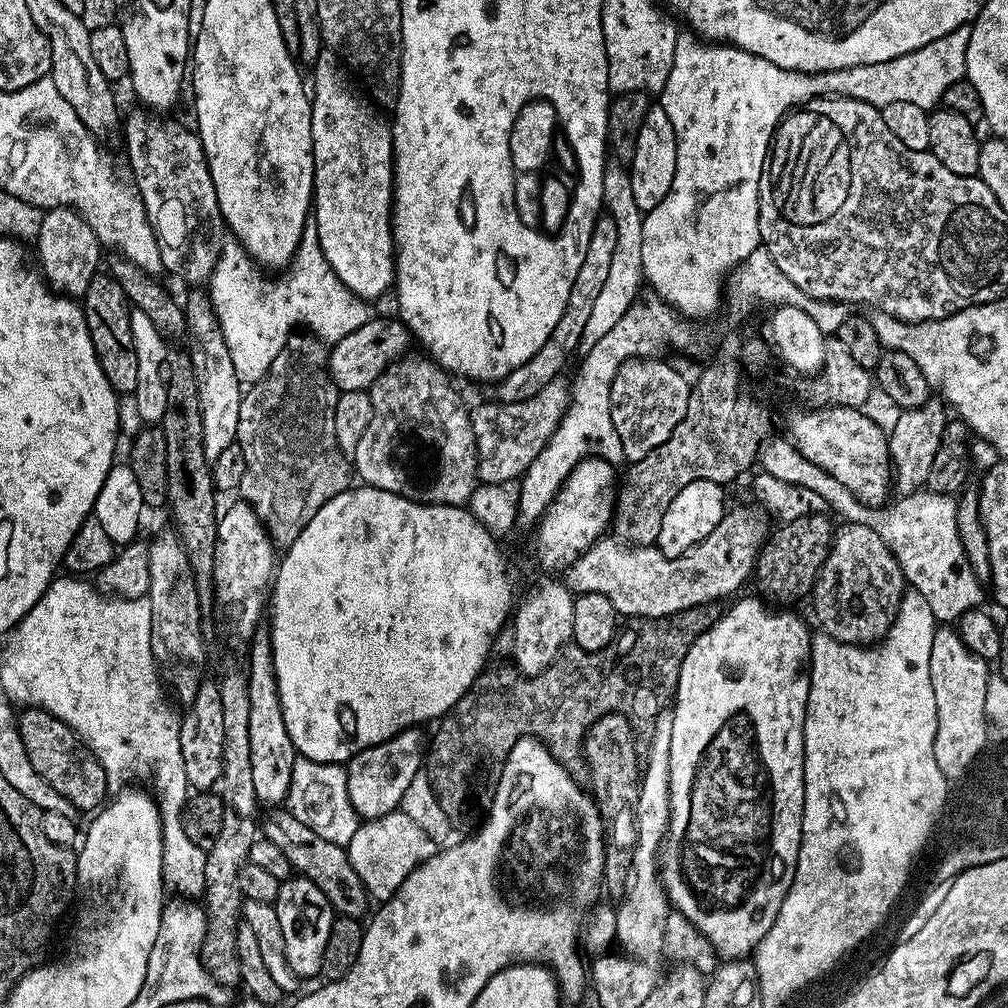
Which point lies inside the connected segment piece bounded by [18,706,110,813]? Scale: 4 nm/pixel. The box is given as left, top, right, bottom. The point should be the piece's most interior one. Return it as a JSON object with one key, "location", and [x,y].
{"location":[63,760]}

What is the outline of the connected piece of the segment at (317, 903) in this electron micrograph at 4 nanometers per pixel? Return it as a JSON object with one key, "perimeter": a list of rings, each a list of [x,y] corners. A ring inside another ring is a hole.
{"perimeter":[[[296,874],[281,883],[274,903],[278,922],[282,925],[284,957],[290,970],[301,978],[319,977],[322,953],[326,950],[326,942],[330,938],[330,926],[334,919],[326,894],[322,894],[322,890],[314,886],[314,882]]]}

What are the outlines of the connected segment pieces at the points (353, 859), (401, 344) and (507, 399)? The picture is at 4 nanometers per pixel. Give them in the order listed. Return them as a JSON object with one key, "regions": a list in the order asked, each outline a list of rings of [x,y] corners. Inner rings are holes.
{"regions":[[[[397,810],[384,815],[382,819],[363,821],[346,845],[346,851],[355,872],[368,887],[369,895],[375,901],[383,902],[397,892],[418,865],[438,851],[438,845],[428,838],[410,816]]],[[[373,318],[366,322],[366,326],[358,326],[358,330],[346,334],[346,338],[331,345],[328,367],[332,381],[341,392],[367,392],[373,382],[388,371],[391,364],[397,363],[409,351],[408,340],[410,341],[408,327],[396,318]]],[[[601,214],[594,222],[594,230],[590,234],[590,246],[586,246],[586,258],[582,258],[582,267],[578,270],[578,278],[574,278],[574,286],[570,290],[570,298],[566,298],[566,310],[562,310],[562,318],[558,318],[558,326],[542,342],[542,350],[530,358],[530,362],[522,362],[520,368],[510,370],[506,378],[502,378],[495,385],[495,399],[502,404],[514,402],[526,402],[534,398],[546,386],[550,386],[552,380],[561,375],[560,372],[568,364],[572,355],[577,355],[582,334],[586,331],[586,322],[590,318],[594,302],[606,283],[606,277],[610,275],[610,265],[614,263],[614,250],[618,247],[618,226],[614,224],[614,218],[607,214]]]]}

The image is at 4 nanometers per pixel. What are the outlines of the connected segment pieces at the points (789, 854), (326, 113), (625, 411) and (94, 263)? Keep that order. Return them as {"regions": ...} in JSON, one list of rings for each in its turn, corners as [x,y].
{"regions":[[[[755,595],[753,596],[748,596],[745,600],[737,599],[735,601],[737,604],[729,612],[725,611],[721,614],[714,622],[714,626],[710,626],[710,630],[706,630],[696,639],[694,646],[690,646],[690,650],[682,662],[682,670],[678,674],[678,682],[676,683],[674,693],[674,707],[671,709],[674,730],[671,734],[670,744],[670,818],[668,819],[668,834],[664,837],[658,857],[660,883],[664,885],[664,893],[668,896],[669,905],[675,911],[681,912],[686,918],[690,918],[690,922],[694,922],[694,926],[698,926],[698,930],[702,930],[702,934],[706,934],[706,938],[715,946],[717,953],[724,958],[747,957],[749,954],[755,953],[756,948],[762,942],[762,938],[766,938],[770,926],[774,926],[774,918],[778,918],[778,910],[782,910],[782,902],[792,885],[794,870],[798,862],[798,850],[802,846],[802,814],[804,813],[804,719],[808,713],[810,670],[812,669],[812,637],[814,632],[813,629],[808,629],[808,624],[802,617],[788,612],[792,610],[782,610],[786,612],[768,612],[769,605],[763,599],[757,598]]],[[[322,50],[318,54],[316,63],[311,65],[312,80],[310,76],[310,99],[312,101],[312,157],[314,158],[314,178],[312,179],[312,195],[314,197],[314,227],[320,238],[322,252],[326,262],[338,274],[338,278],[348,287],[355,296],[363,300],[375,301],[375,296],[380,296],[384,291],[393,287],[396,279],[396,241],[392,238],[392,183],[394,170],[392,169],[392,129],[387,119],[379,116],[381,113],[375,107],[367,108],[356,97],[352,84],[348,81],[349,69],[346,67],[339,54],[331,50]]],[[[635,356],[632,360],[622,362],[618,374],[614,374],[614,386],[610,386],[610,418],[614,418],[614,430],[618,430],[618,438],[622,438],[624,460],[631,462],[646,458],[662,442],[666,442],[674,434],[674,426],[686,418],[686,406],[690,402],[690,380],[687,380],[676,368],[671,368],[664,358]]],[[[72,207],[50,208],[43,213],[41,228],[34,239],[34,255],[40,265],[44,279],[53,292],[65,296],[82,298],[90,282],[98,275],[102,242],[90,230],[90,226]]]]}

